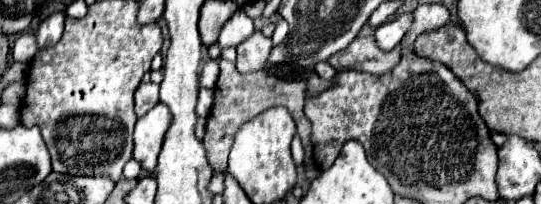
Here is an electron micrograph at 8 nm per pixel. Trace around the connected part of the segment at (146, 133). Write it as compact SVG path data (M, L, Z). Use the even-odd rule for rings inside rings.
M157 105L147 117L139 117L135 125L135 149L133 159L149 173L153 173L157 165L157 157L161 151L163 135L167 133L167 123L171 123L171 115L163 105Z

